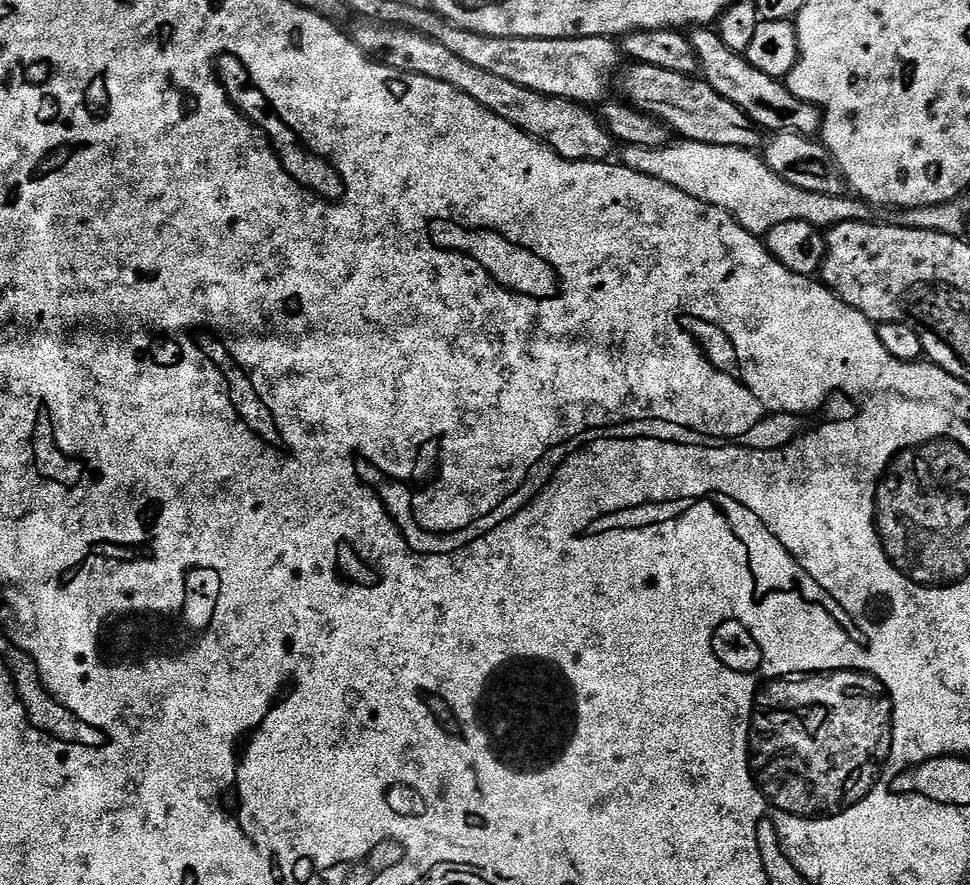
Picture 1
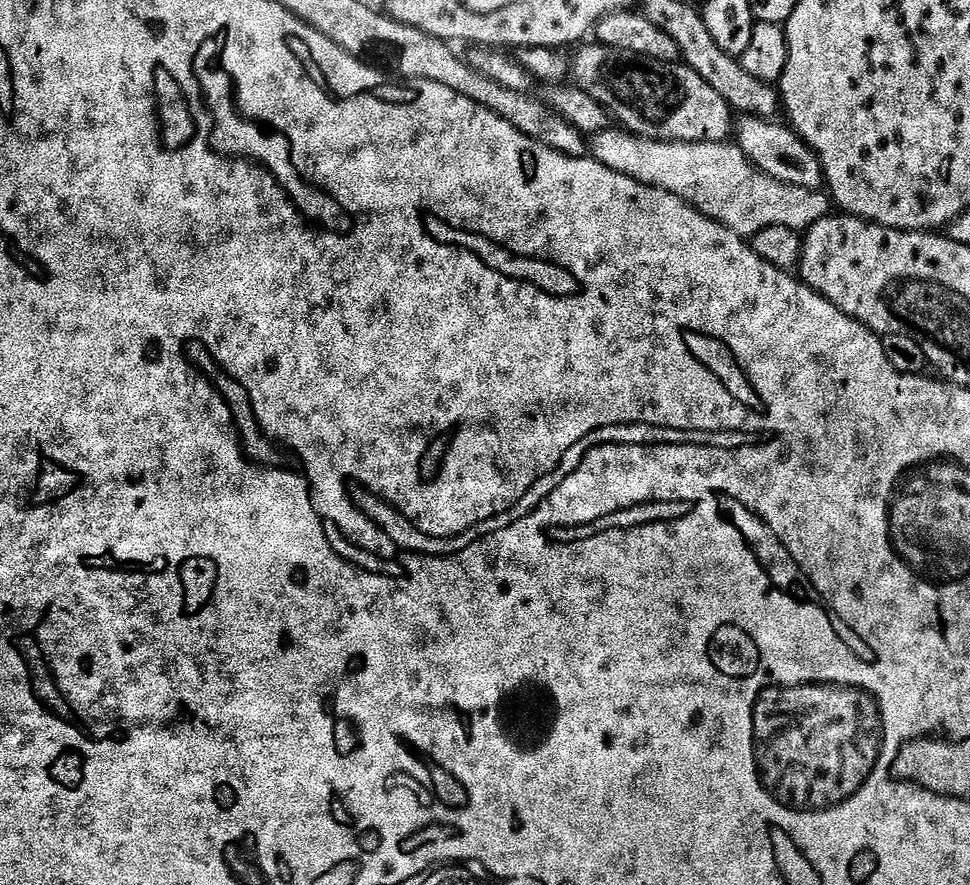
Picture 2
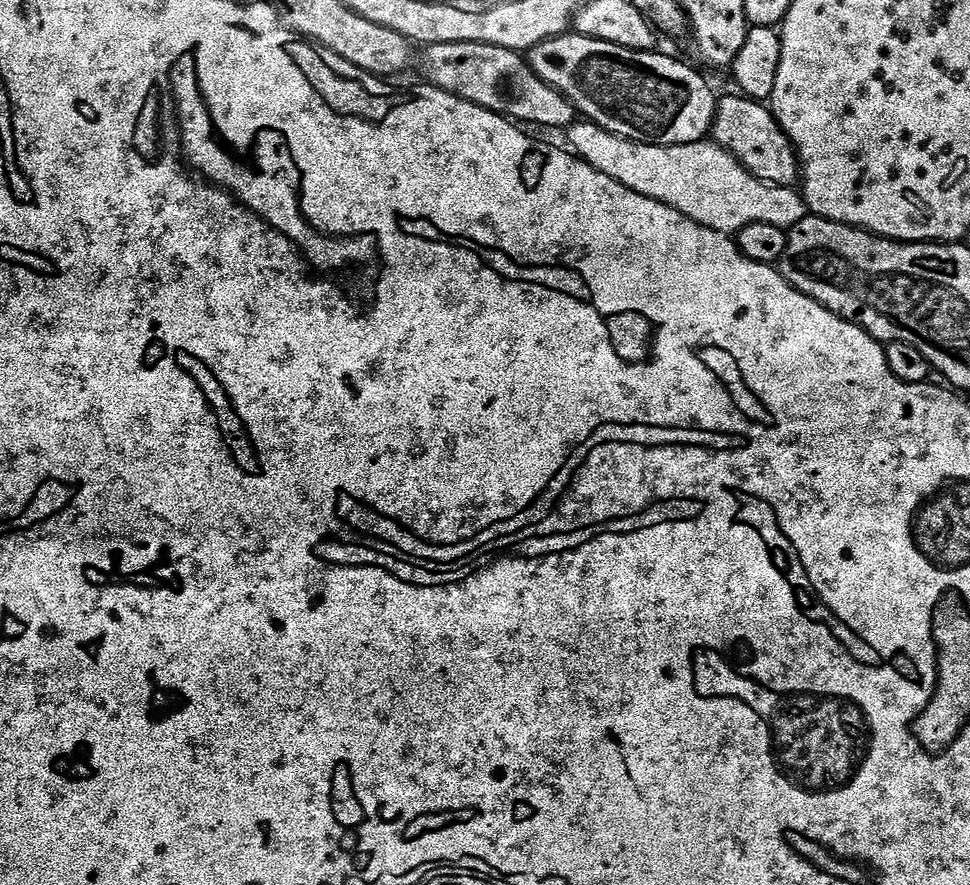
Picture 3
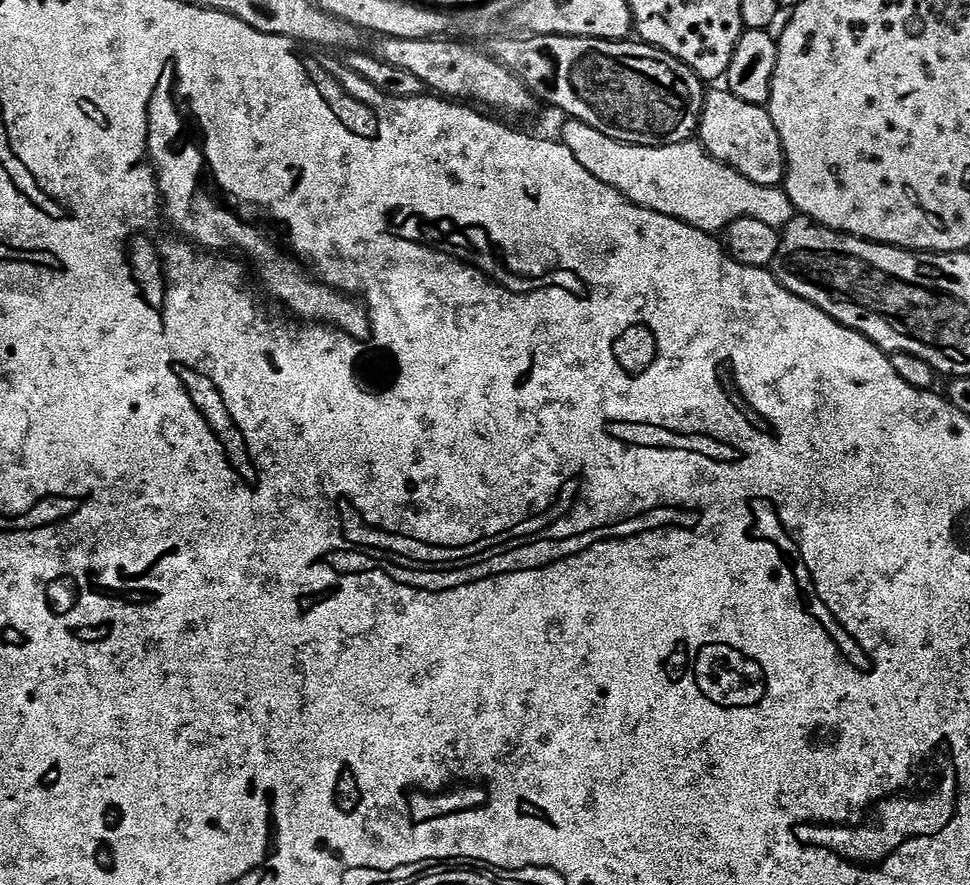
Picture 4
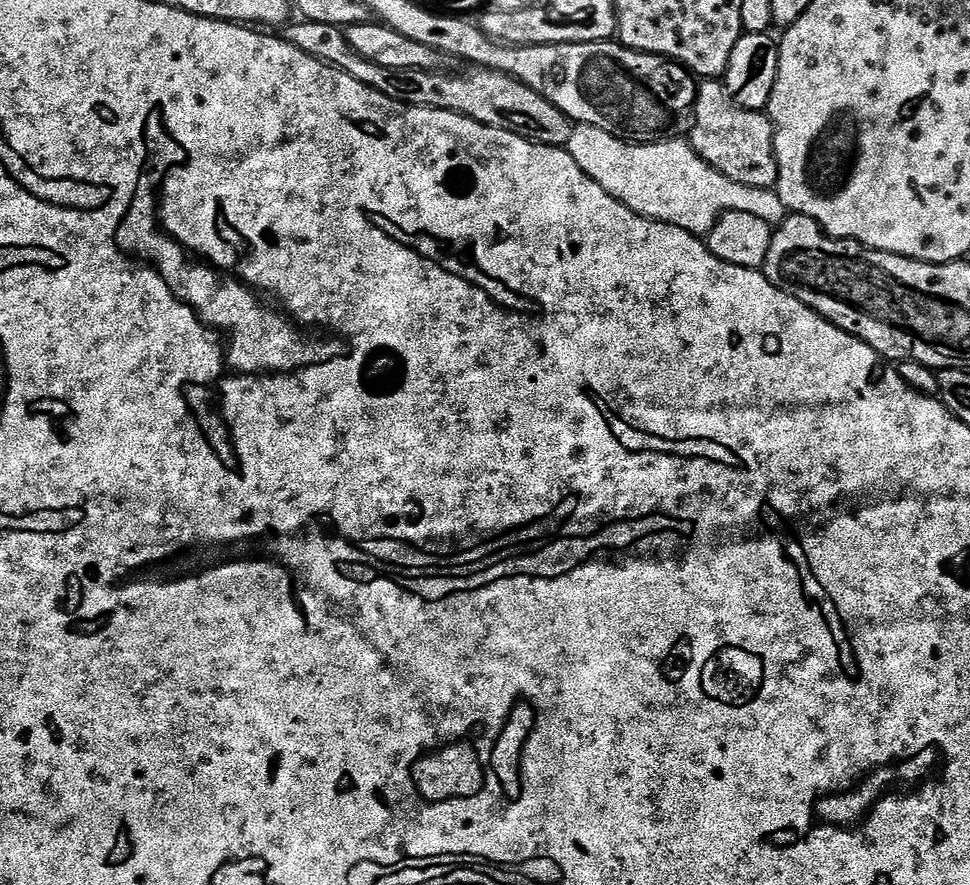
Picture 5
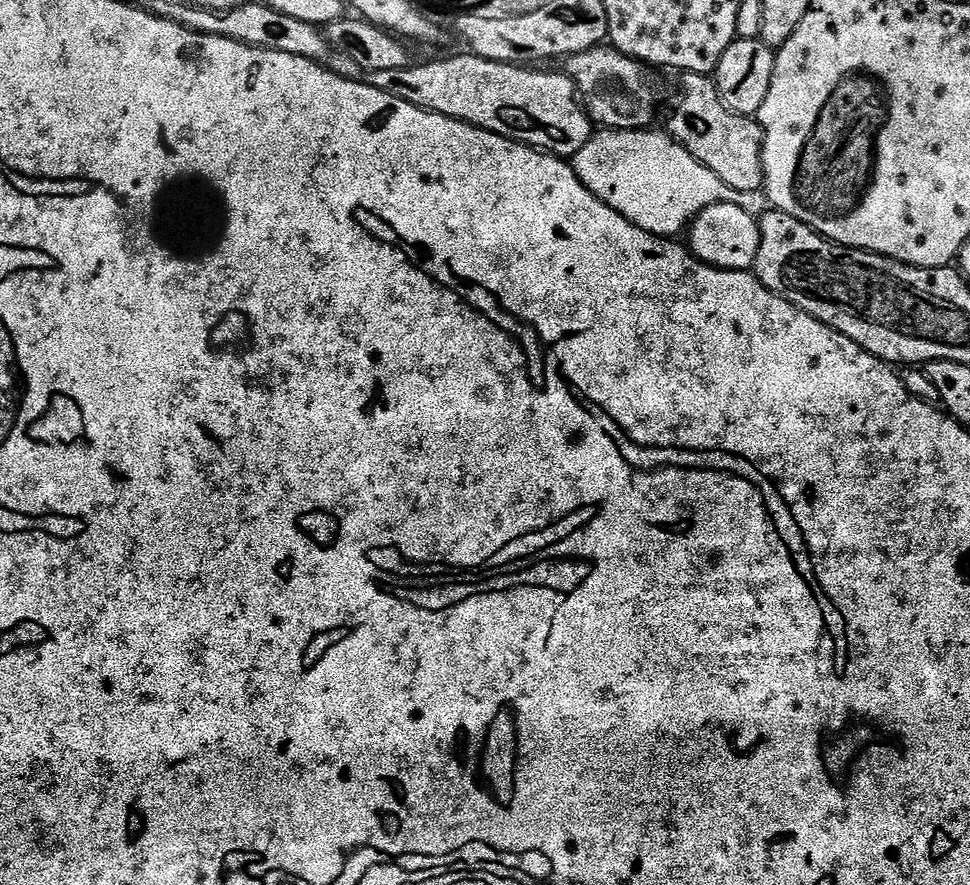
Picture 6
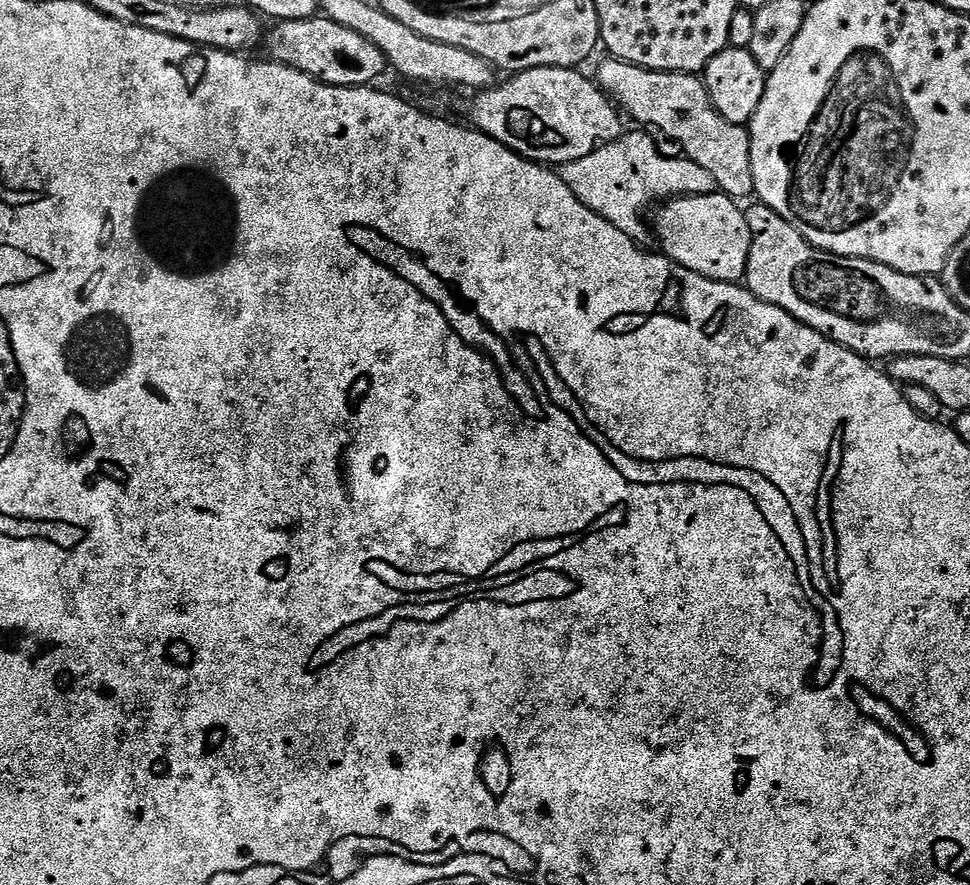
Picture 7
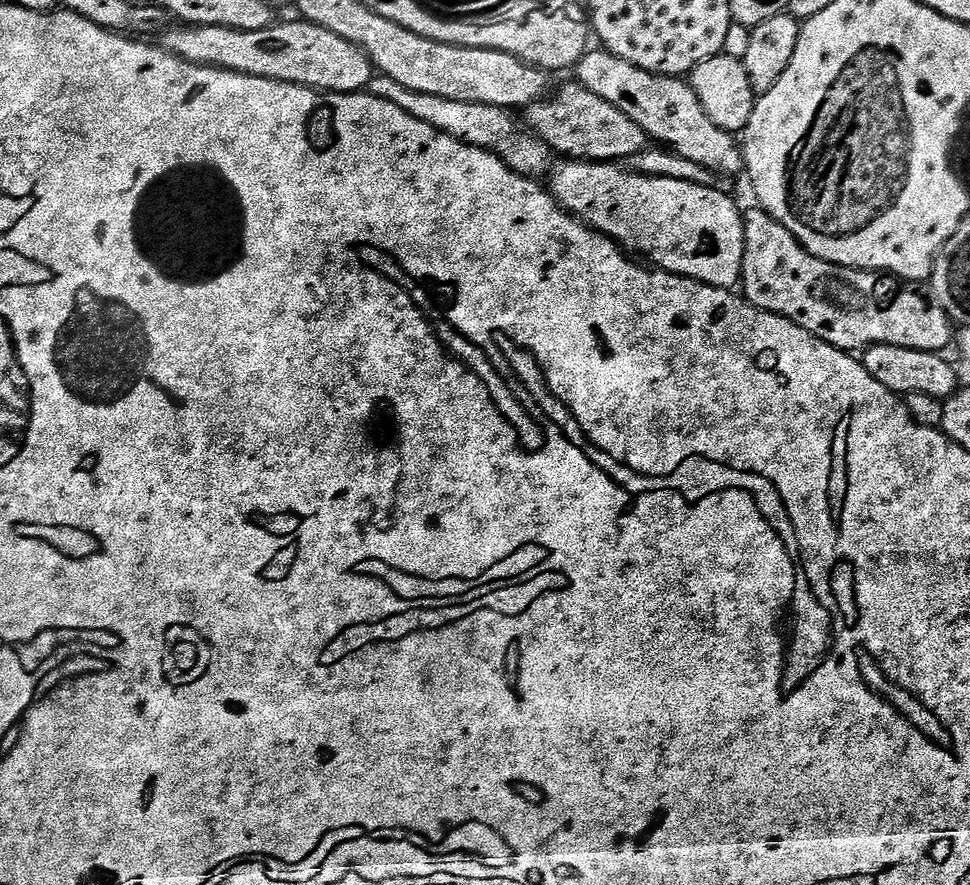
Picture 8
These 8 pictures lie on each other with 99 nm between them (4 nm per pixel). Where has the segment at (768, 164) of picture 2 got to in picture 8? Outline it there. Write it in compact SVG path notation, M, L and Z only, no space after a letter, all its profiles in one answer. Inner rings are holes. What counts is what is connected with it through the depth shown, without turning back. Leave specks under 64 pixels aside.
M589 50L574 69L575 79L590 94L598 94L610 106L618 106L626 118L634 118L647 134L649 141L658 143L675 155L686 158L711 172L724 176L736 176L745 171L744 154L737 137L710 122L710 114L702 110L698 94L694 94L687 79L674 76L656 76L653 72L630 66L612 52Z

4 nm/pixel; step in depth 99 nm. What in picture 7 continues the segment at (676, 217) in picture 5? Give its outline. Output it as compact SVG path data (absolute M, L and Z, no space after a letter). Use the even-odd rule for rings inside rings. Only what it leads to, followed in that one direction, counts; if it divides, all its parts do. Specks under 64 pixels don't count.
M625 131L614 142L578 158L578 162L559 165L560 177L590 210L609 220L622 234L637 244L647 245L650 228L644 225L644 207L655 200L667 202L677 196L708 196L717 191L714 174L702 170L693 160L663 156L647 131Z

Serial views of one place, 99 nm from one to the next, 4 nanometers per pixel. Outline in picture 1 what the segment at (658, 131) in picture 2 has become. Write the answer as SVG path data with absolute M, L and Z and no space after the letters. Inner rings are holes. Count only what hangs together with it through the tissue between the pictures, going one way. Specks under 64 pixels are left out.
M633 63L624 76L623 99L640 112L663 120L677 137L713 144L755 149L761 143L761 129L734 102L726 102L703 78L674 74L674 70L662 70L658 66Z

